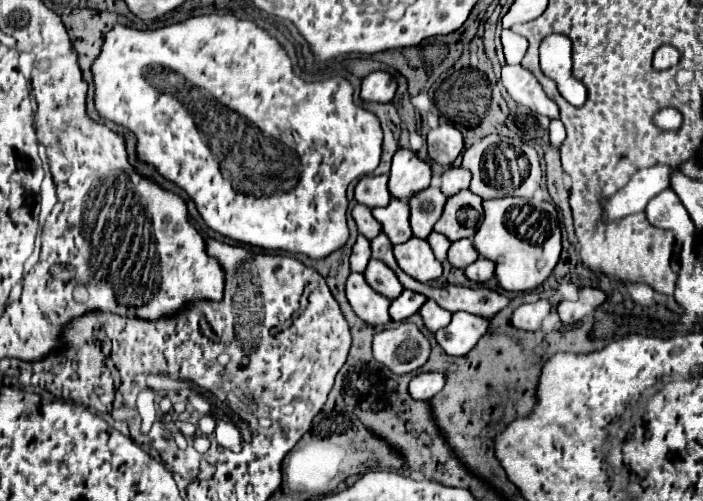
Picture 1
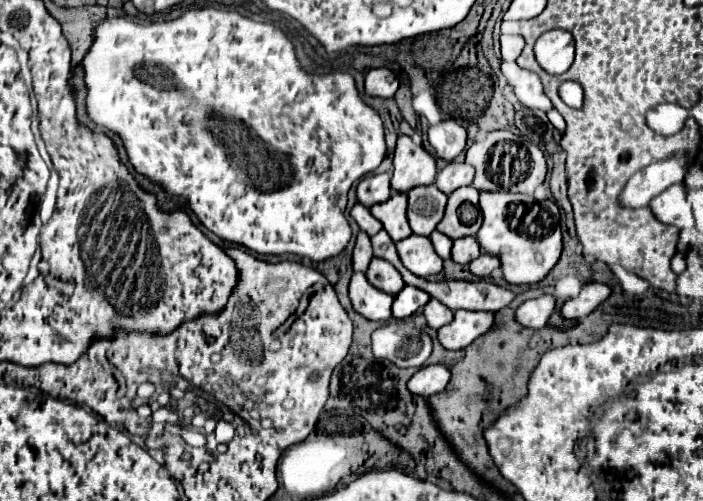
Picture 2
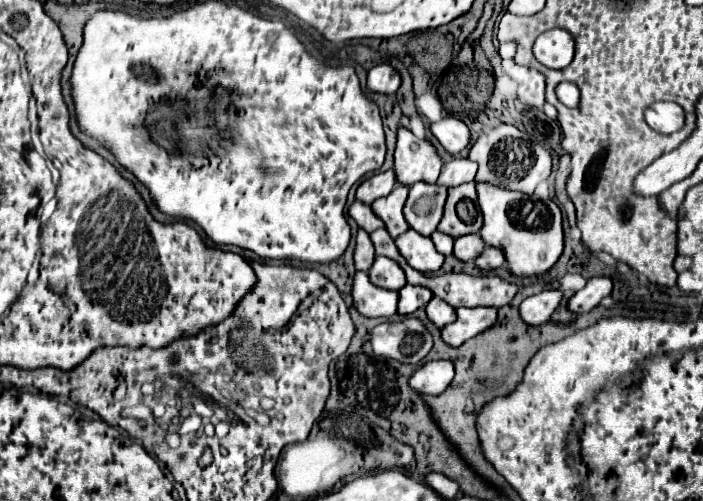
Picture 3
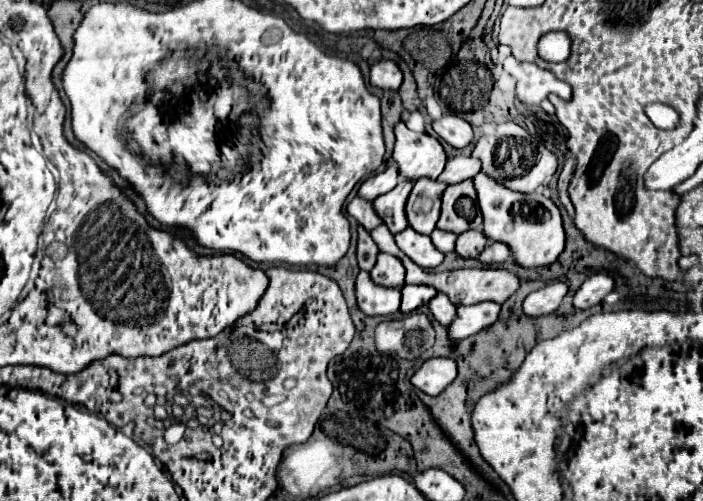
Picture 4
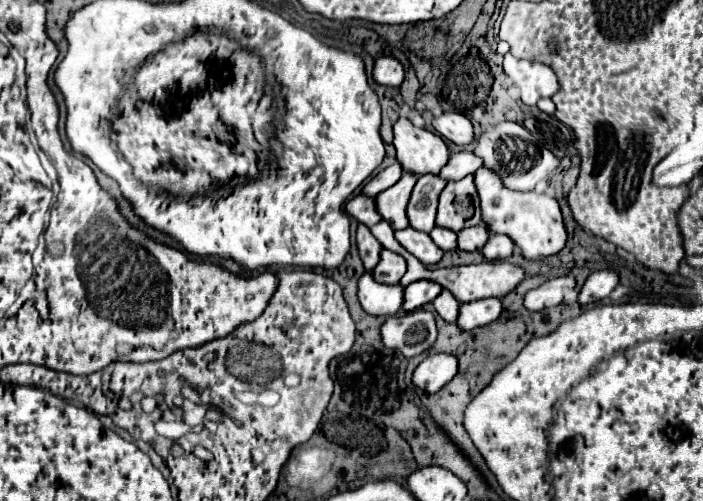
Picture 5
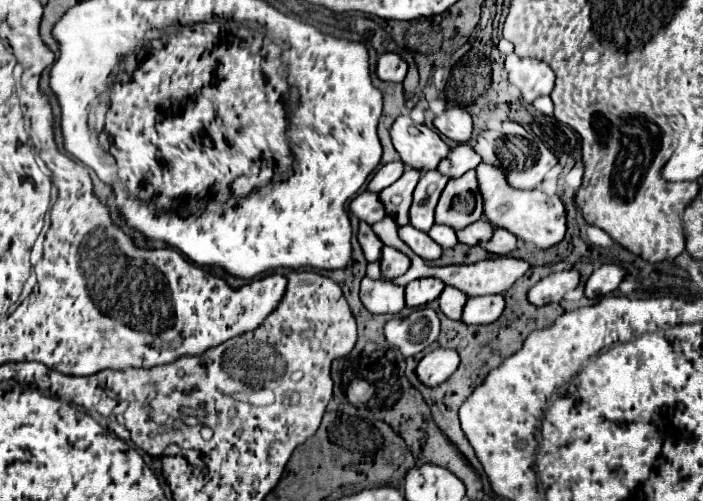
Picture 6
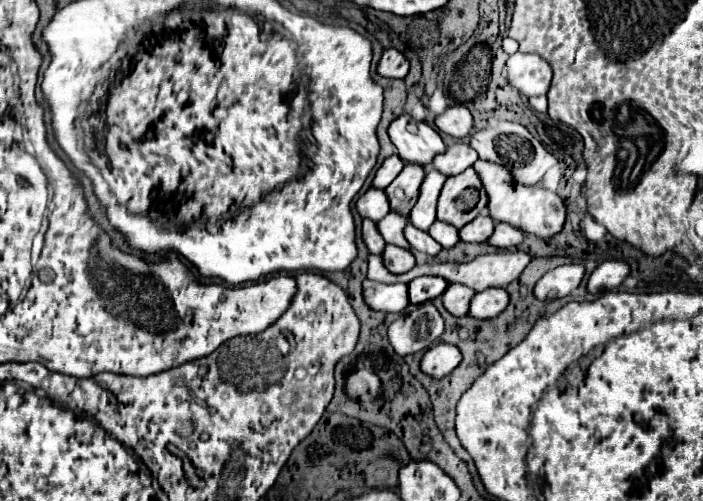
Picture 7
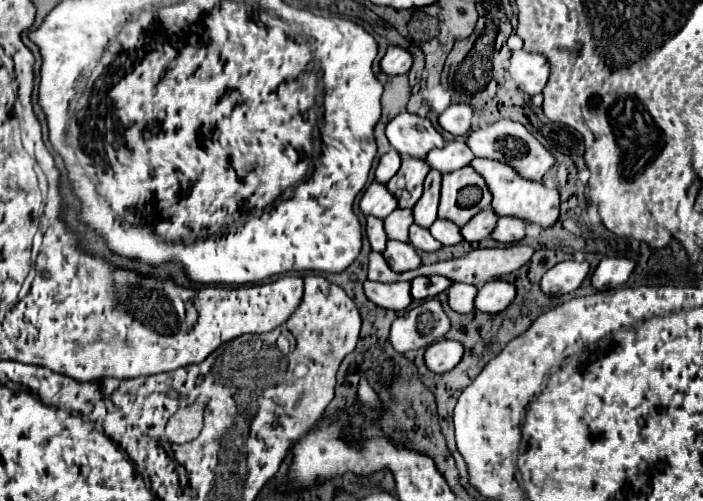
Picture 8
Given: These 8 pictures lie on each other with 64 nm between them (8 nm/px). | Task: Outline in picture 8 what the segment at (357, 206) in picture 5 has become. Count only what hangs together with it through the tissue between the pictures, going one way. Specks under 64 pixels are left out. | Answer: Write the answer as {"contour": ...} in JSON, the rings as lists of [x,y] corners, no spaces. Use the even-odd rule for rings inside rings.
{"contour":[[[376,180],[366,188],[366,192],[362,194],[362,200],[360,200],[360,210],[366,216],[372,214],[376,218],[386,218],[396,208],[398,208],[396,196],[386,188],[386,184],[380,184]]]}

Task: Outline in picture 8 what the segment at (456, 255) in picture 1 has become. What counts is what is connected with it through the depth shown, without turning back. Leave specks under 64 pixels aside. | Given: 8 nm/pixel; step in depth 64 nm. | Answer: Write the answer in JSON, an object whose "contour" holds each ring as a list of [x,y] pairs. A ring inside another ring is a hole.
{"contour":[[[488,208],[486,212],[476,214],[468,224],[462,226],[462,236],[468,242],[480,242],[492,234],[496,222],[498,222],[498,214],[492,208]]]}

